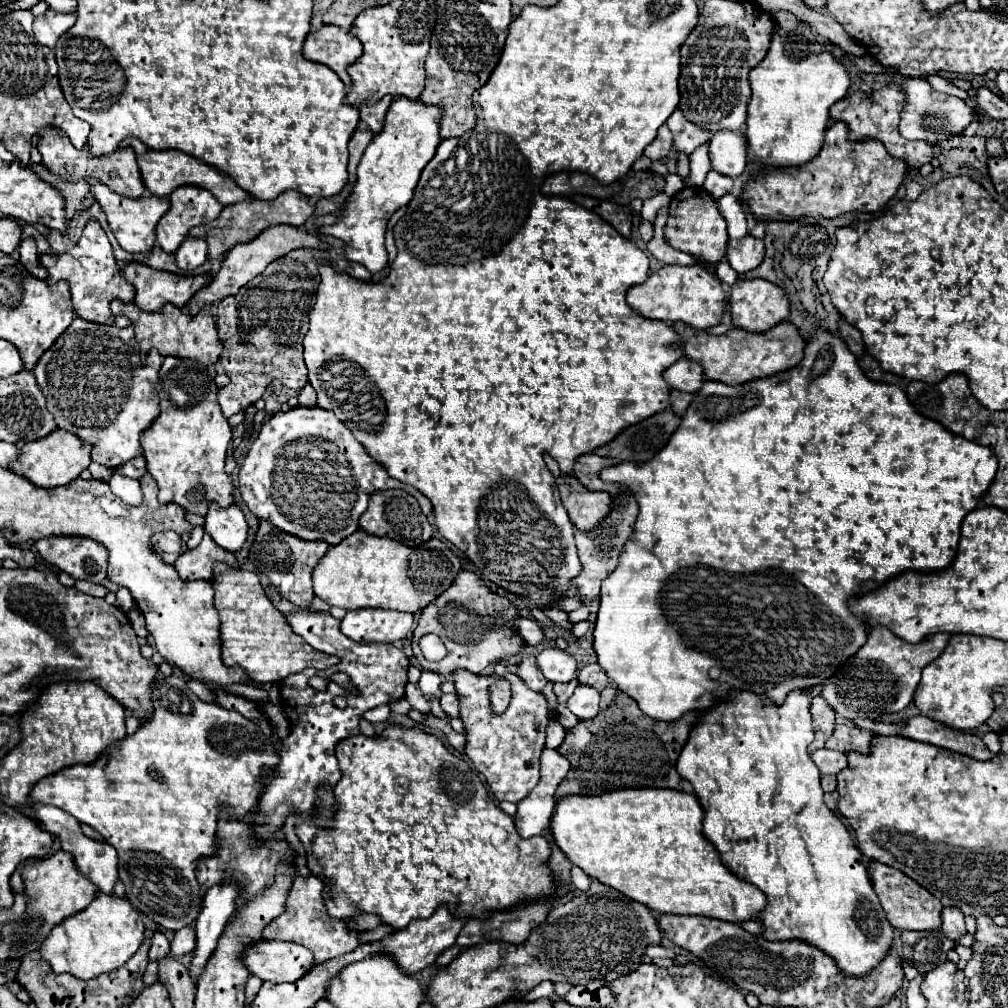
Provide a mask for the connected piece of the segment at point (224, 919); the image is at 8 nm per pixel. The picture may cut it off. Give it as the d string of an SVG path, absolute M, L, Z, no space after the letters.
M235 884L213 886L205 894L203 910L201 910L199 918L195 920L197 946L193 950L193 958L189 964L189 974L191 974L193 982L199 980L209 958L213 956L213 952L217 948L217 940L221 938L227 922L231 920L231 916L235 912L235 898L237 898Z

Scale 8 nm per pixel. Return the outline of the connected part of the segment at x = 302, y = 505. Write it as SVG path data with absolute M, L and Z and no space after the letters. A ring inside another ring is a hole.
M291 408L289 412L277 412L261 426L255 442L251 444L241 472L239 472L239 488L247 508L257 516L273 522L273 526L305 538L305 540L325 540L329 544L337 544L359 528L359 516L367 508L367 500L373 492L385 488L401 488L411 492L425 514L431 514L431 502L413 486L407 486L387 474L363 444L355 440L351 430L337 418L333 412L323 408Z

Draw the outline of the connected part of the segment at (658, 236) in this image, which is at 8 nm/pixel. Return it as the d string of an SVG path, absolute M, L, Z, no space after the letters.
M668 208L661 209L655 222L653 224L653 238L647 242L647 249L659 262L663 262L664 265L693 265L697 261L691 256L691 254L685 254L675 248L671 248L664 238L664 230L666 224L666 218L668 218Z

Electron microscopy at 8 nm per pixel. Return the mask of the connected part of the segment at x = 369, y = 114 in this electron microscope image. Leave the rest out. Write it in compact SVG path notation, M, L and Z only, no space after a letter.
M385 96L385 98L381 98L377 104L361 104L361 106L359 106L361 120L363 120L375 134L383 128L385 112L387 112L391 100L393 100L393 96Z

